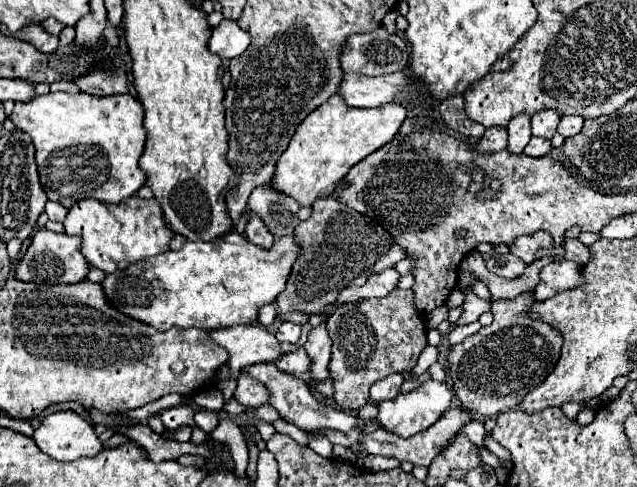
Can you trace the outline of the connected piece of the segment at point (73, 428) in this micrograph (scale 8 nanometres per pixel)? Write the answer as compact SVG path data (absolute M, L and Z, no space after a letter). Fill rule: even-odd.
M58 410L46 416L32 438L38 448L54 460L94 456L104 448L94 428L74 410Z

